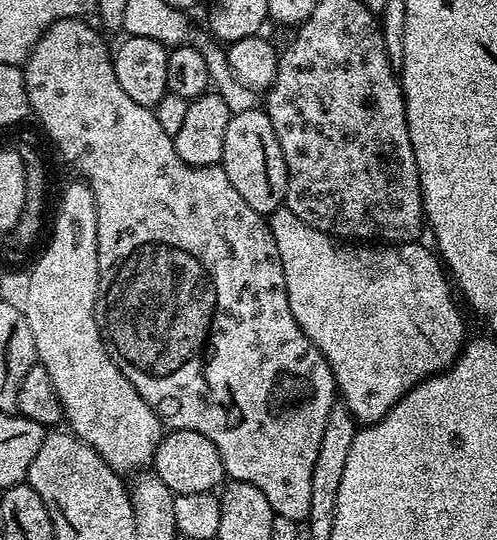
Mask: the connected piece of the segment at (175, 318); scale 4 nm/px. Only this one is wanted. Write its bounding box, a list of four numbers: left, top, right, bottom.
[22,18,338,522]

